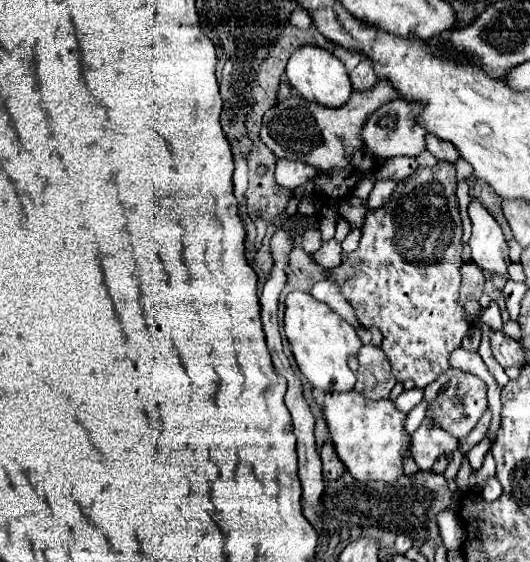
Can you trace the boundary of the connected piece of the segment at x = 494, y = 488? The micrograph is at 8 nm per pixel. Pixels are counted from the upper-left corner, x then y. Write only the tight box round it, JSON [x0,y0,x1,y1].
[482,479,502,501]

